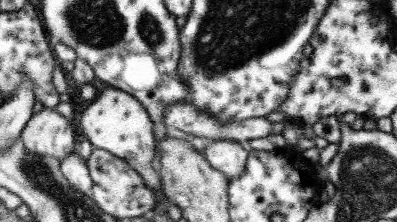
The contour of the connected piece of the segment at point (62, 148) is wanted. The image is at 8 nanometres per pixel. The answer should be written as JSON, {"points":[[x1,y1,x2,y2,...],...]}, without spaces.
{"points":[[43,108,32,115,20,133,25,149,38,155,50,155,61,161,73,152,75,131,56,109]]}

